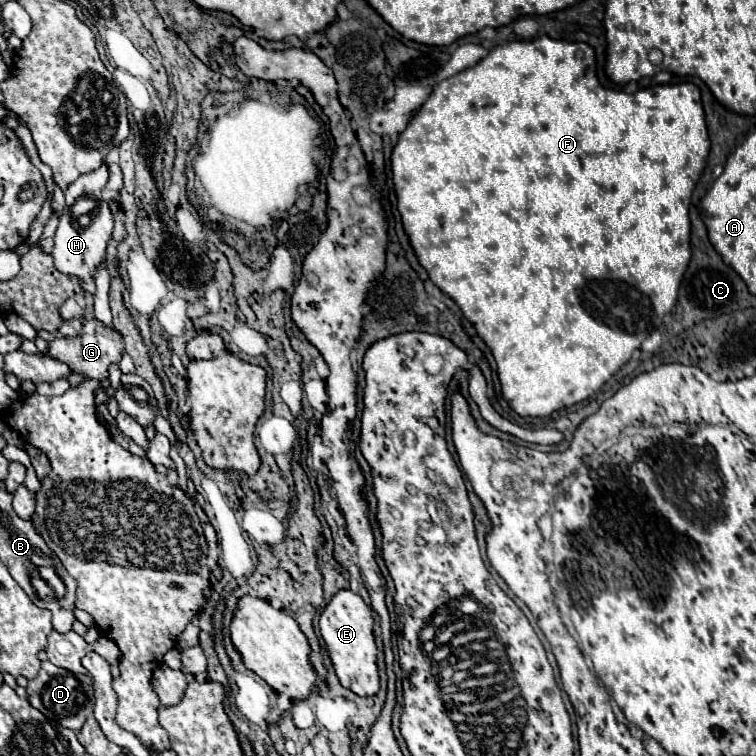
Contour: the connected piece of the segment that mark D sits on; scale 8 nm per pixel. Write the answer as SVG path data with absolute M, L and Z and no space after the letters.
M48 660L42 662L42 668L40 668L38 676L28 682L26 690L28 690L28 700L34 708L44 712L46 718L56 720L58 724L62 724L64 728L70 728L74 732L78 732L82 728L82 724L86 722L86 718L94 710L92 678L86 676L86 674L80 674L80 678L78 678L76 674L72 674L64 668L58 668Z

